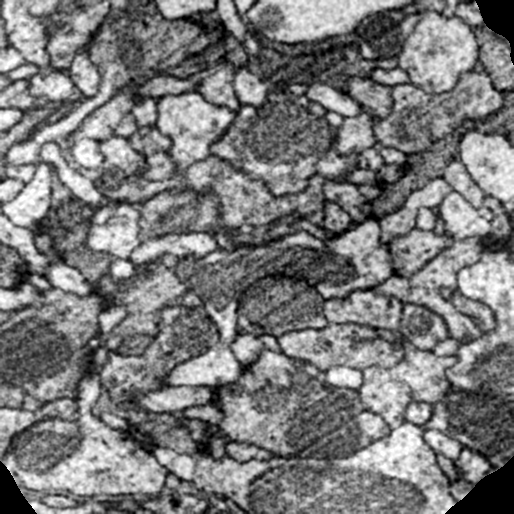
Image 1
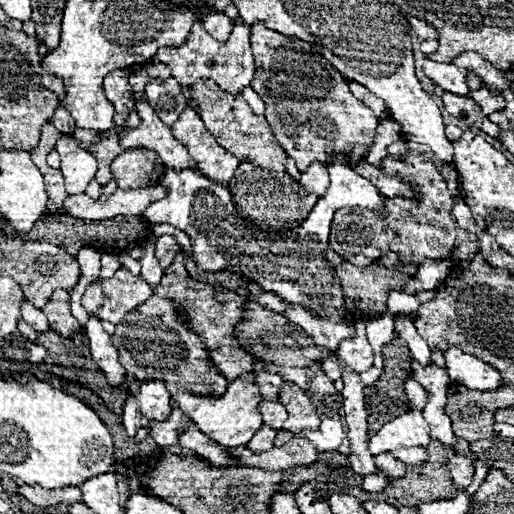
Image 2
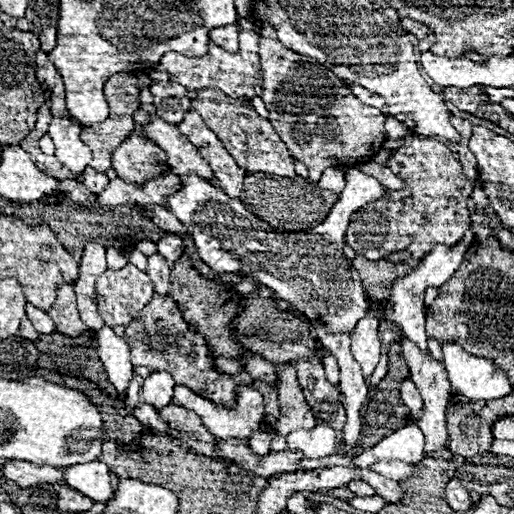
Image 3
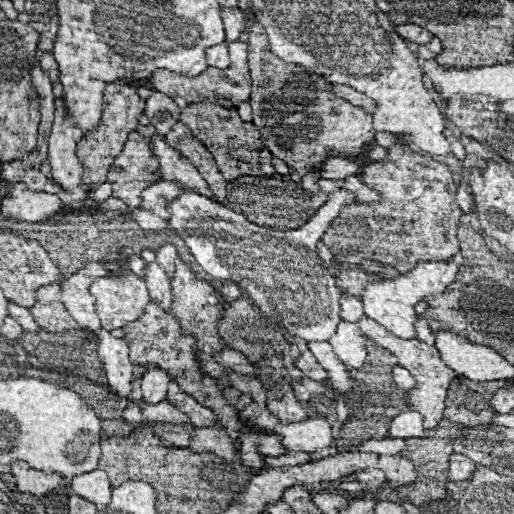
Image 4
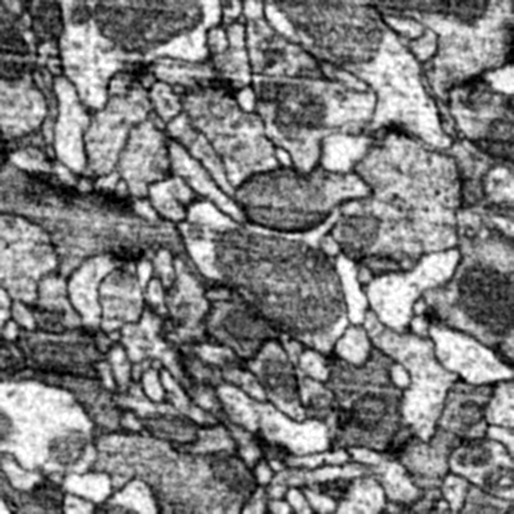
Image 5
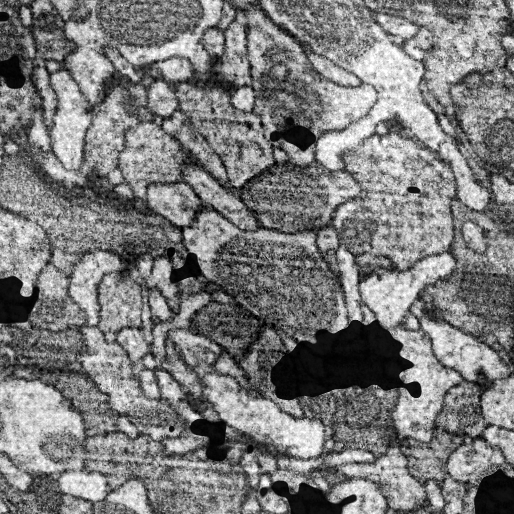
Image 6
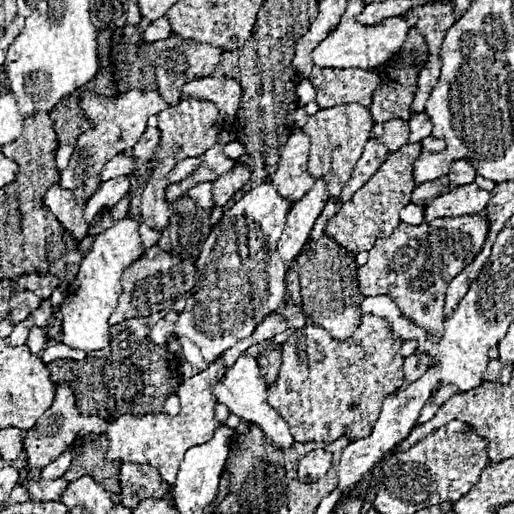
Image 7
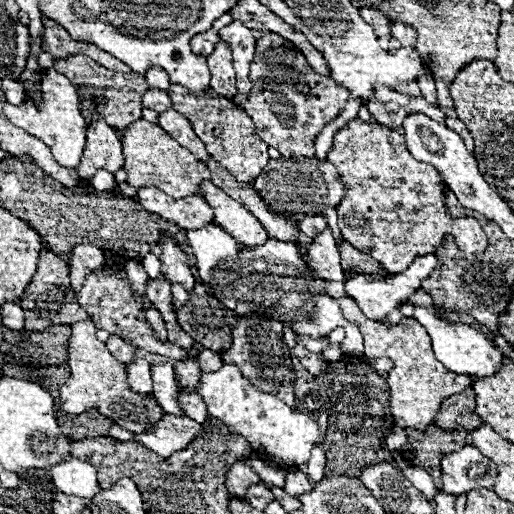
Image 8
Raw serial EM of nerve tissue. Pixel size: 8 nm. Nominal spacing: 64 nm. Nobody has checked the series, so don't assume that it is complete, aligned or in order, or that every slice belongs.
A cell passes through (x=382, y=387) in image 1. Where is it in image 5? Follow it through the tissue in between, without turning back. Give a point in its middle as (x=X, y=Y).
(x=232, y=70)

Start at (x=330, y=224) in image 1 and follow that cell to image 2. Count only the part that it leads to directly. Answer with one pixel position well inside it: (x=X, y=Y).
(x=167, y=249)

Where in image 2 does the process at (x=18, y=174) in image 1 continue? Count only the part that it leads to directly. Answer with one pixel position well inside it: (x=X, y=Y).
(x=390, y=465)

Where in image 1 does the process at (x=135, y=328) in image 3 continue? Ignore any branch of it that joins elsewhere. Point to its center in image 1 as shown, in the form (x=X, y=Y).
(x=280, y=147)

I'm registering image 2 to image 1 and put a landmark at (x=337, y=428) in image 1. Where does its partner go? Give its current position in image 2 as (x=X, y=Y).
(x=293, y=67)

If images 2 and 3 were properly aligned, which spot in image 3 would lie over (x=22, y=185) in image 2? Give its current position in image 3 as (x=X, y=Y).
(x=14, y=169)

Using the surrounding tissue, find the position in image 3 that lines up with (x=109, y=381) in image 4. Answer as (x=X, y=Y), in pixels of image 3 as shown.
(x=110, y=381)

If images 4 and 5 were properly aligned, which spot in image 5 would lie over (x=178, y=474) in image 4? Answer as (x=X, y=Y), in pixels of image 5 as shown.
(x=194, y=479)

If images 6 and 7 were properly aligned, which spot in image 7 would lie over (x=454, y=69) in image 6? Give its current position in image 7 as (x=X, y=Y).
(x=476, y=419)

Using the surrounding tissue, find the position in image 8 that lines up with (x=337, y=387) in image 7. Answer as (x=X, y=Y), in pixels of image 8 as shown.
(x=399, y=200)

